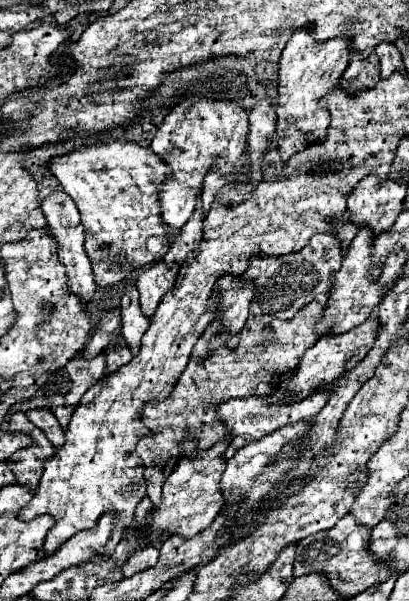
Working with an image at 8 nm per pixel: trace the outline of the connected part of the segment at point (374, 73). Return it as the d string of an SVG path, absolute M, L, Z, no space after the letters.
M356 55L350 57L350 65L346 67L340 87L344 87L348 93L352 91L362 91L362 89L370 89L374 87L374 83L380 81L380 67L378 67L378 57L370 55L370 59L366 63L362 63L362 59L358 59Z

